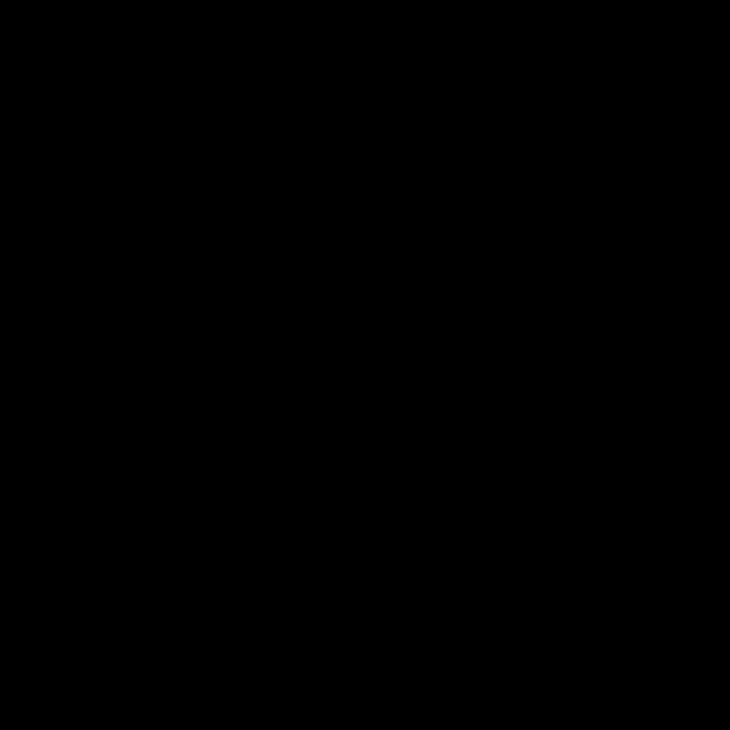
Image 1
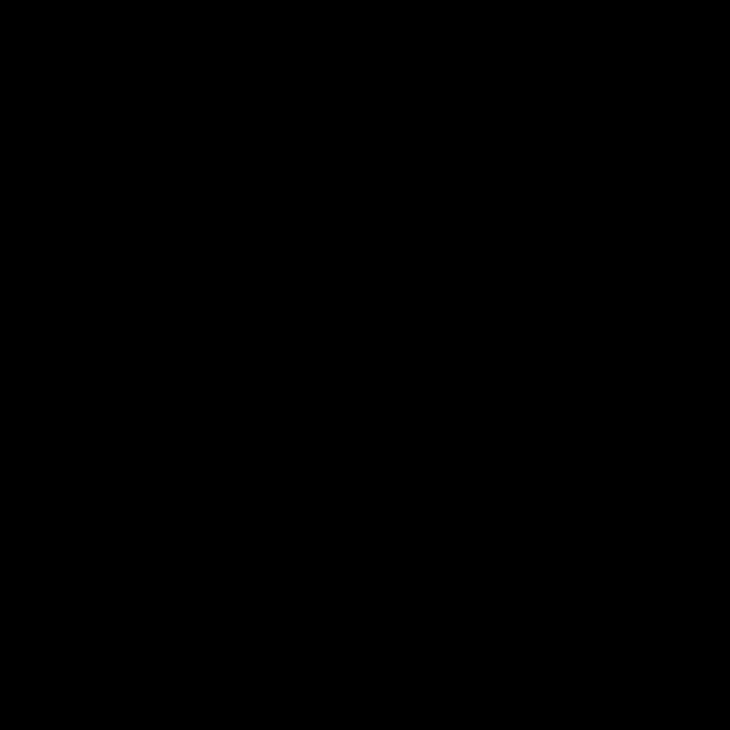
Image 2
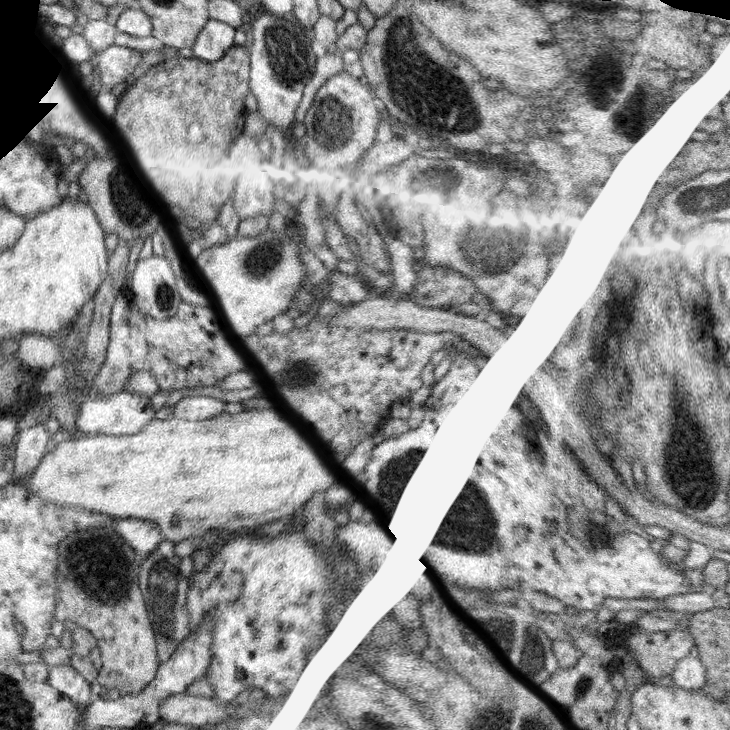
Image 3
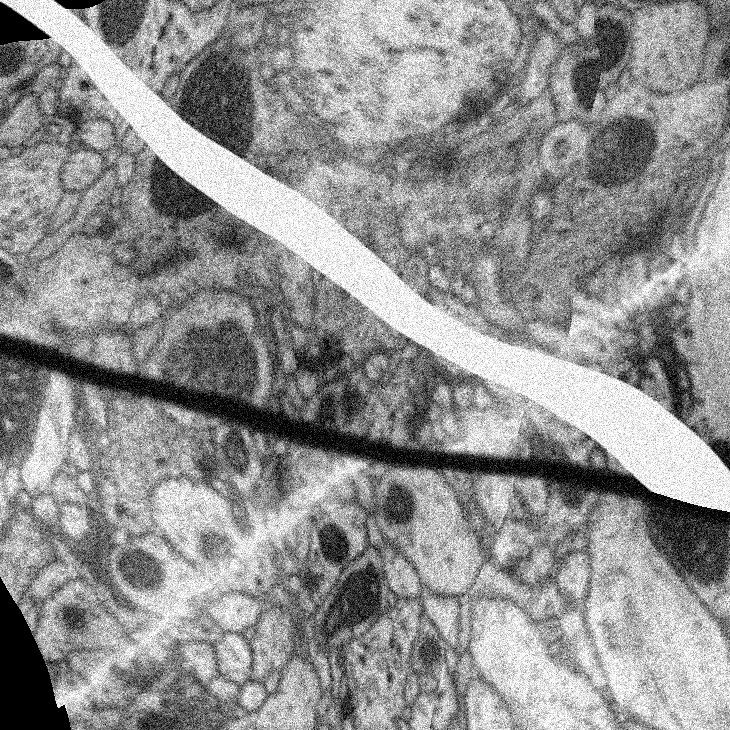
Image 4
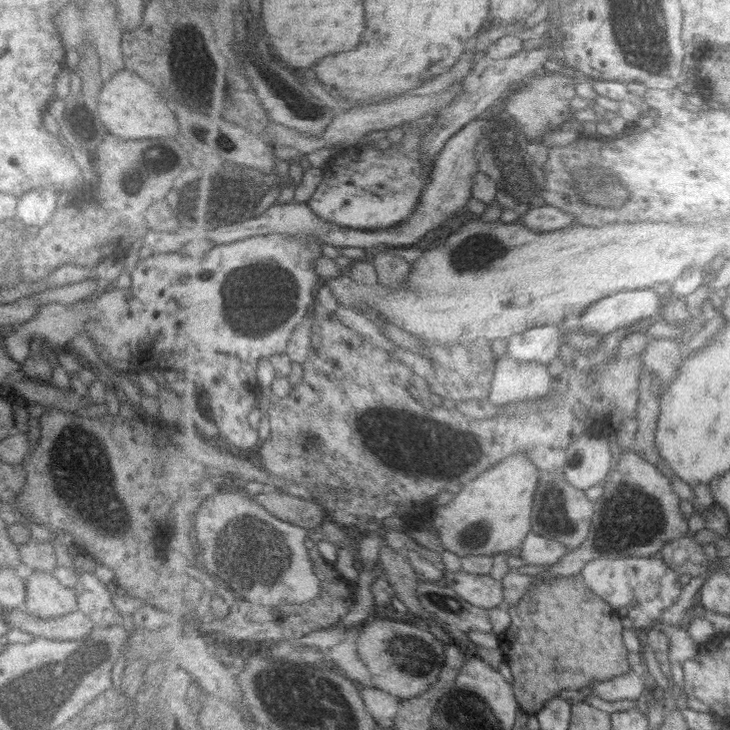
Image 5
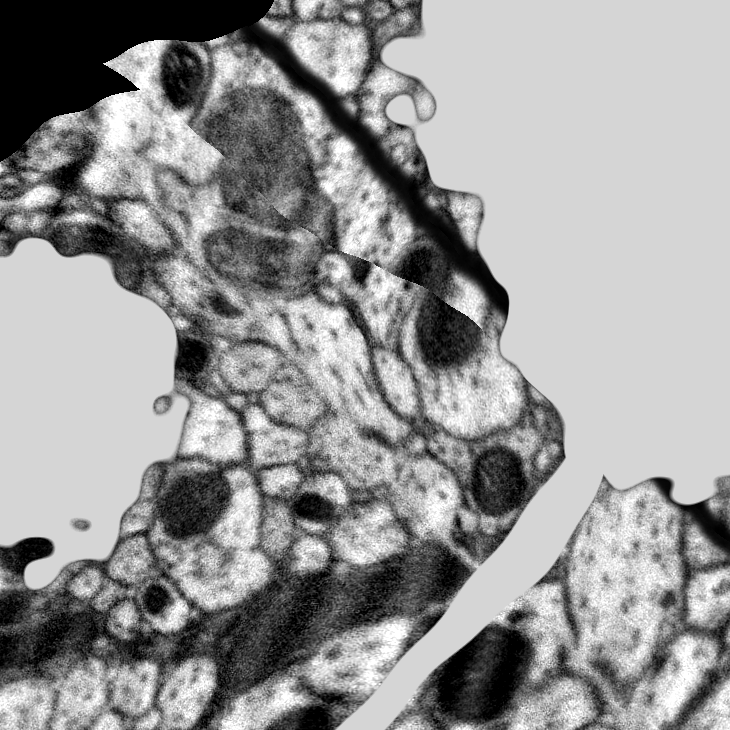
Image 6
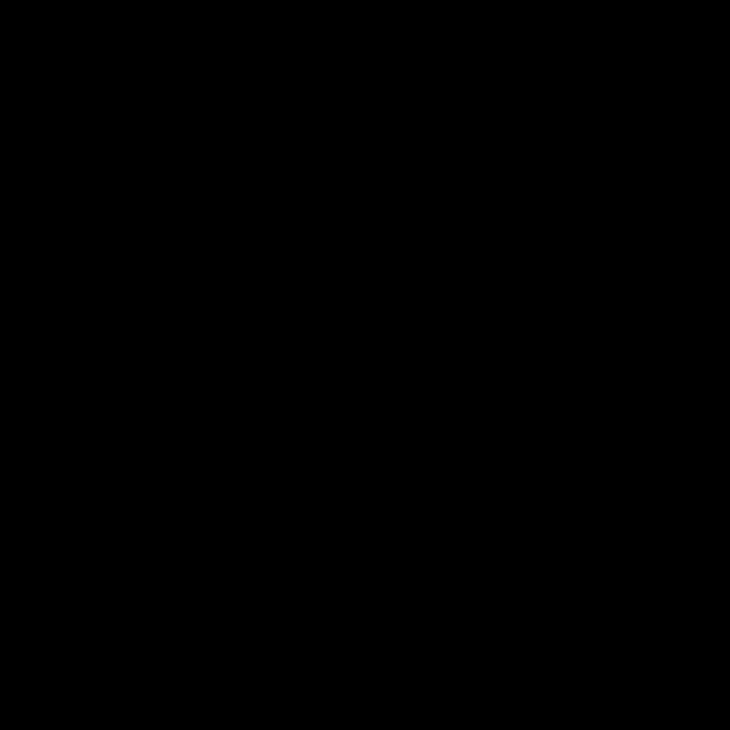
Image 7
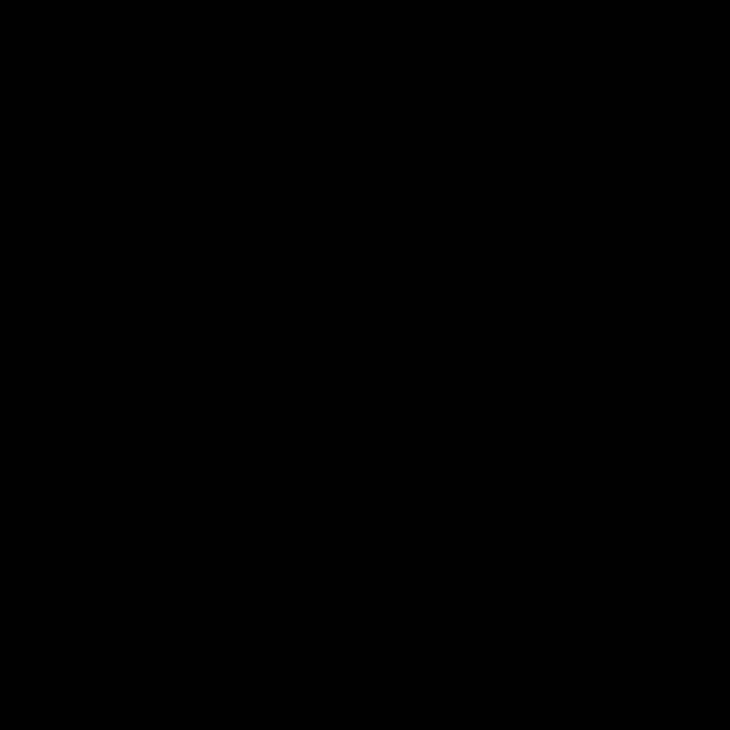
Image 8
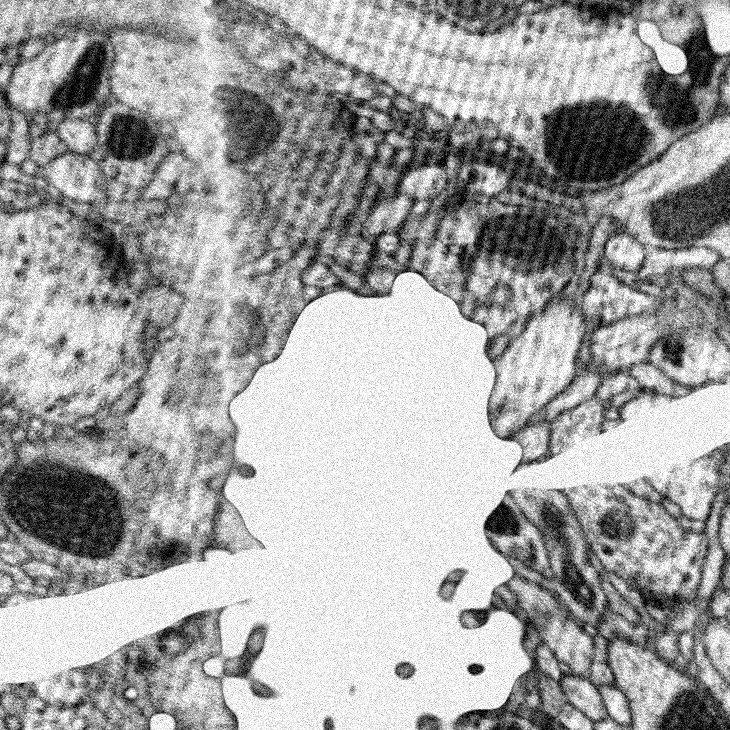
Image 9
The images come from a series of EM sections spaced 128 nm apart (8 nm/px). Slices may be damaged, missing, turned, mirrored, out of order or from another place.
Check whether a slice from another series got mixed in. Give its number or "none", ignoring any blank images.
6

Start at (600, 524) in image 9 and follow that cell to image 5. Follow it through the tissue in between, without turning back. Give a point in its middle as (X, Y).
(645, 588)

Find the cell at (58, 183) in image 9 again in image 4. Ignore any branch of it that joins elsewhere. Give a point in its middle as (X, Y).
(536, 79)

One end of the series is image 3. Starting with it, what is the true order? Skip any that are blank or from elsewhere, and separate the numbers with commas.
3, 5, 4, 9

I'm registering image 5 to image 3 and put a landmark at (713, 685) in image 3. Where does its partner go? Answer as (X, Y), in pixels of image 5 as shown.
(10, 207)

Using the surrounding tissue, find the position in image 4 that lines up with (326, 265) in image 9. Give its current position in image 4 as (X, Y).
(434, 359)

